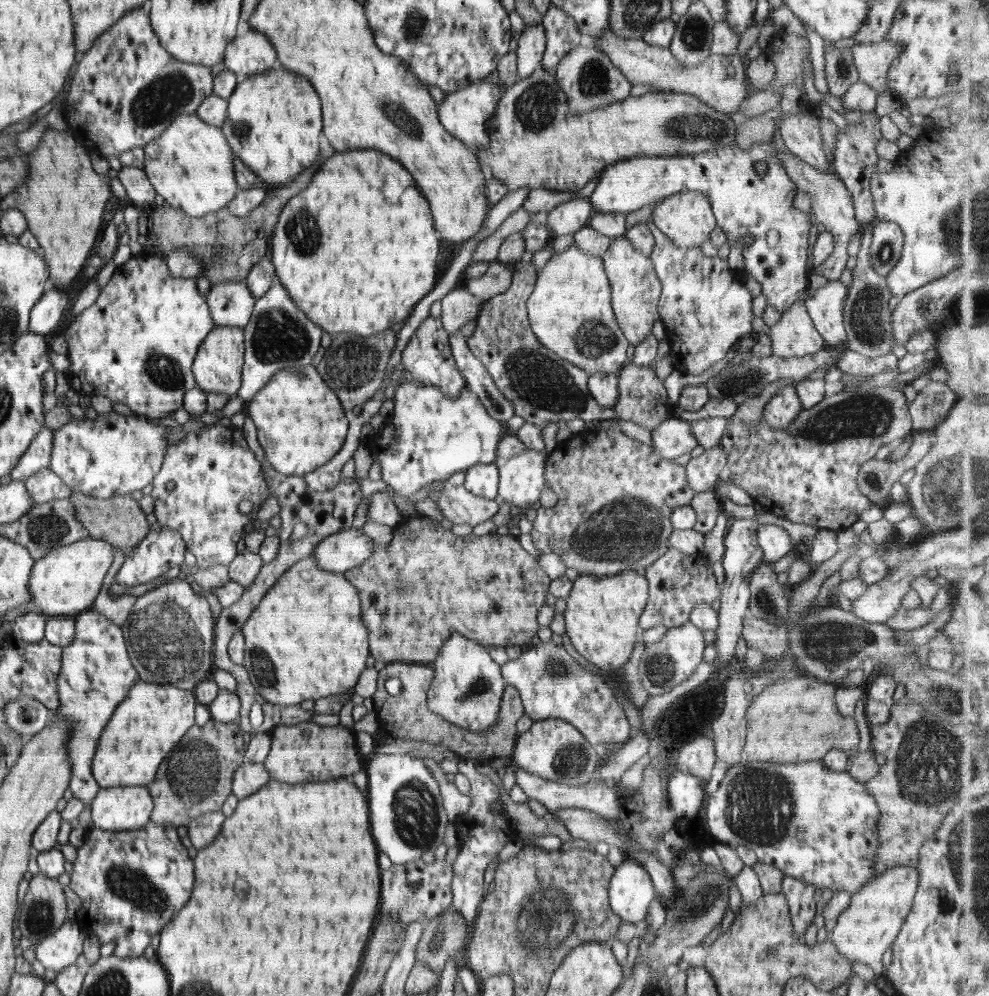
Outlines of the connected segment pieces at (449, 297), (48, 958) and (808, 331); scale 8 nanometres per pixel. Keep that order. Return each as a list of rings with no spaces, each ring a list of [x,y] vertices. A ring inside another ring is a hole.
[[[463,287],[445,294],[441,299],[441,316],[443,327],[449,334],[458,332],[470,319],[476,320],[484,300],[474,296]]]
[[[64,922],[54,934],[37,942],[36,958],[44,968],[52,968],[58,973],[75,964],[76,958],[82,954],[85,936],[85,931],[78,923]]]
[[[796,301],[781,313],[780,320],[770,327],[771,350],[774,359],[803,357],[822,350],[822,335],[816,330],[805,303]]]

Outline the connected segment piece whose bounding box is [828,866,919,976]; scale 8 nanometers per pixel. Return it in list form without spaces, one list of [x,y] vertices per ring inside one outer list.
[[[889,866],[860,891],[851,895],[851,901],[844,912],[838,915],[836,926],[828,939],[834,943],[840,954],[850,962],[857,960],[873,969],[876,976],[884,975],[882,965],[884,952],[896,940],[905,918],[912,910],[913,900],[918,889],[919,872],[913,866]]]

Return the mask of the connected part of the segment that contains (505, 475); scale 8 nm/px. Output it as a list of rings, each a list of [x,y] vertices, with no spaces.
[[[525,449],[522,454],[517,454],[514,458],[502,461],[497,464],[499,468],[499,489],[497,494],[502,496],[504,502],[519,508],[519,512],[525,512],[527,508],[538,502],[540,492],[546,486],[545,466],[548,456],[536,452],[535,450]]]

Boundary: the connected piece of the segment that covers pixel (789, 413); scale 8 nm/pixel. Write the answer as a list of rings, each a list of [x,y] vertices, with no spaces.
[[[794,383],[780,387],[777,392],[779,393],[764,406],[763,420],[772,428],[786,428],[798,418],[803,406]]]

